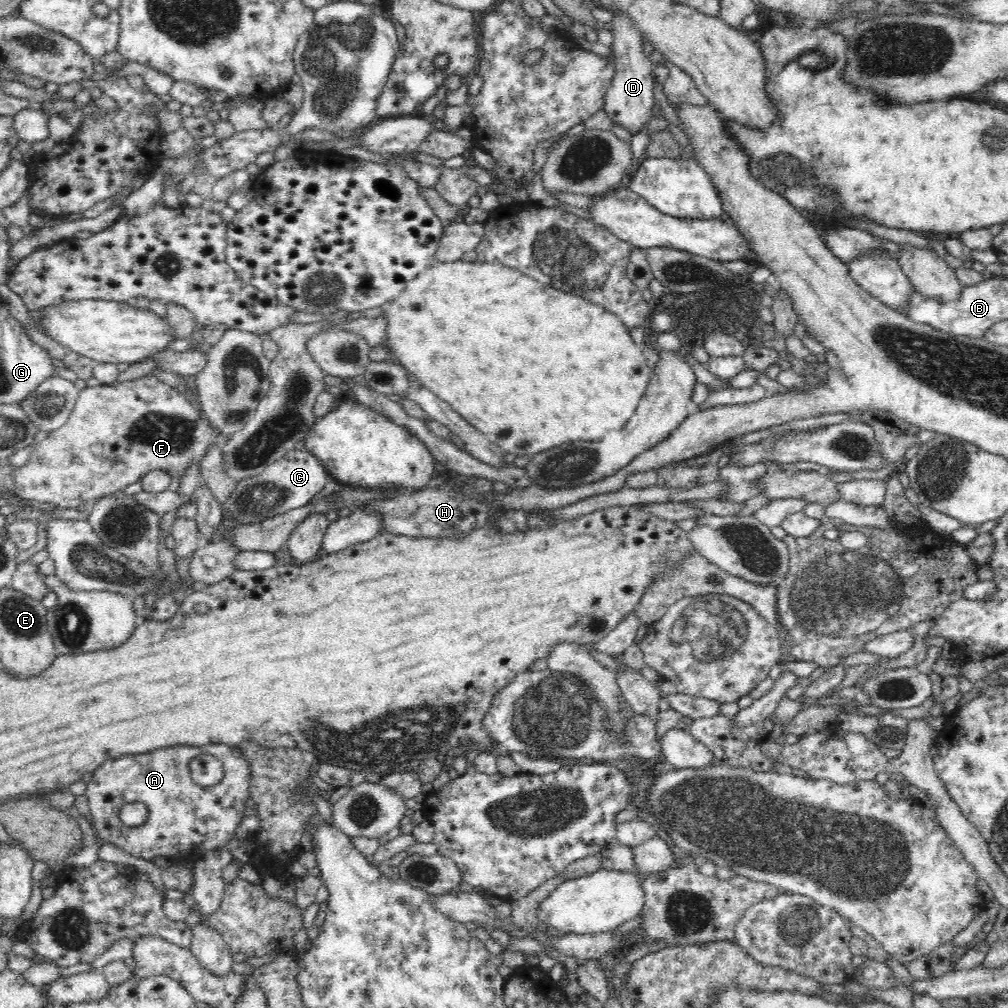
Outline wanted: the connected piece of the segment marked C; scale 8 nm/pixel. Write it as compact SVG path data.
M308 449L291 450L284 458L264 468L264 472L260 472L258 476L238 480L236 490L232 492L232 496L228 496L226 504L221 506L223 517L229 517L232 513L234 519L238 519L239 524L249 525L306 506L314 500L314 496L319 496L320 492L328 486L330 478L330 473L324 464L320 463L320 459Z

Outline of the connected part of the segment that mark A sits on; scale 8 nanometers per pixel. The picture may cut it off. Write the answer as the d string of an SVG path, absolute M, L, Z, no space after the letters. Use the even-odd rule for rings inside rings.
M208 744L206 746L180 745L158 748L157 750L128 756L120 756L114 760L106 760L93 772L91 781L87 783L85 795L88 799L91 822L95 839L102 845L110 842L118 848L142 860L152 858L190 858L197 859L206 851L225 846L235 837L238 824L244 819L244 803L250 797L251 768L237 746L228 744ZM200 754L212 754L224 767L224 778L212 787L204 788L191 779L190 762ZM130 802L143 802L149 815L140 826L126 827L120 820L120 808Z

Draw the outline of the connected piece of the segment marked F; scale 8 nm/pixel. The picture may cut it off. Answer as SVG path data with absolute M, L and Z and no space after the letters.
M153 374L112 385L90 386L80 391L67 423L50 431L46 439L35 445L28 462L16 468L12 492L26 500L47 502L54 506L54 510L69 508L76 511L82 504L90 506L94 500L122 491L152 470L163 470L172 479L181 479L192 462L200 463L212 444L223 441L220 431L200 418L200 412L184 394Z

